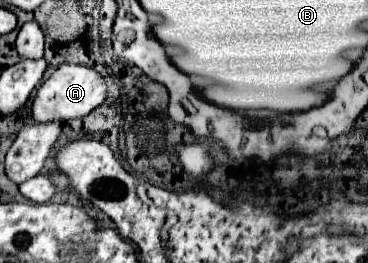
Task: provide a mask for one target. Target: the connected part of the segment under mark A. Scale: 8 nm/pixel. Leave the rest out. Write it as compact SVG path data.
M65 62L37 90L37 96L33 100L33 118L37 122L55 122L55 120L65 122L89 114L105 100L107 100L107 82L95 68L85 64Z

